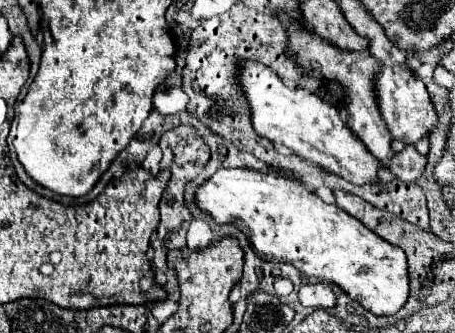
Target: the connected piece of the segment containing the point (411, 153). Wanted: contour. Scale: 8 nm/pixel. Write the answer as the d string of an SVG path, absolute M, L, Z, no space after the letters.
M407 146L405 150L401 150L399 154L393 156L393 160L389 162L389 170L393 172L395 178L399 178L405 184L413 184L421 178L423 170L425 170L425 156L421 156L415 146Z

